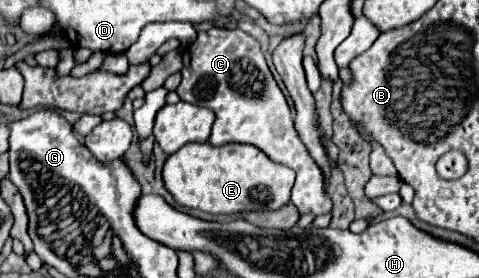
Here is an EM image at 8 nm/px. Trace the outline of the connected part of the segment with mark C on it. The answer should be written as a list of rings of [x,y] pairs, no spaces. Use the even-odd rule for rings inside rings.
[[[208,29],[200,31],[196,43],[188,47],[190,57],[184,61],[182,83],[176,93],[182,101],[192,105],[208,107],[214,111],[216,121],[212,125],[210,143],[248,143],[262,149],[272,161],[288,165],[296,173],[296,183],[292,187],[292,203],[304,213],[322,215],[332,209],[332,201],[326,195],[324,175],[314,159],[308,155],[304,143],[300,141],[294,121],[286,103],[284,93],[276,85],[260,43],[244,31],[226,31],[226,29]],[[258,81],[264,81],[264,89],[258,93]],[[258,93],[258,95],[242,95]]]

